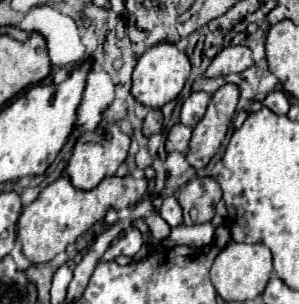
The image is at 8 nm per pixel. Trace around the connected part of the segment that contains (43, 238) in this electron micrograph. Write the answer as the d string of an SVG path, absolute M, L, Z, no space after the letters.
M66 176L58 178L56 182L48 184L40 192L40 196L20 214L18 236L22 240L24 256L34 264L50 262L56 254L64 252L68 244L76 242L78 236L82 236L90 226L102 220L110 208L120 210L126 206L134 206L146 196L146 192L148 192L146 178L134 176L104 178L94 190L88 192L74 188Z

